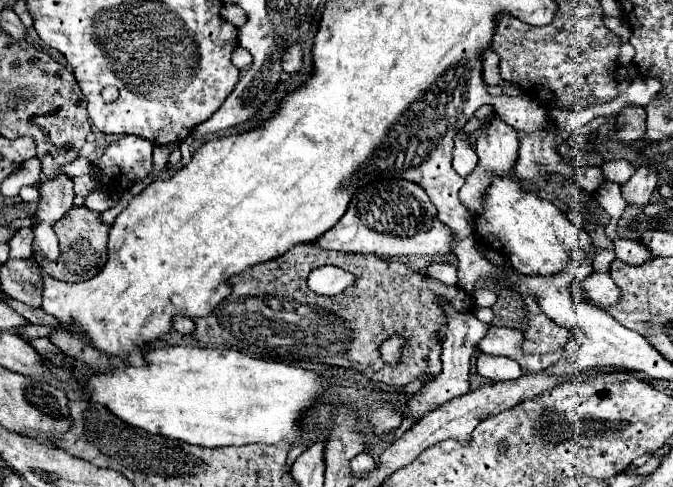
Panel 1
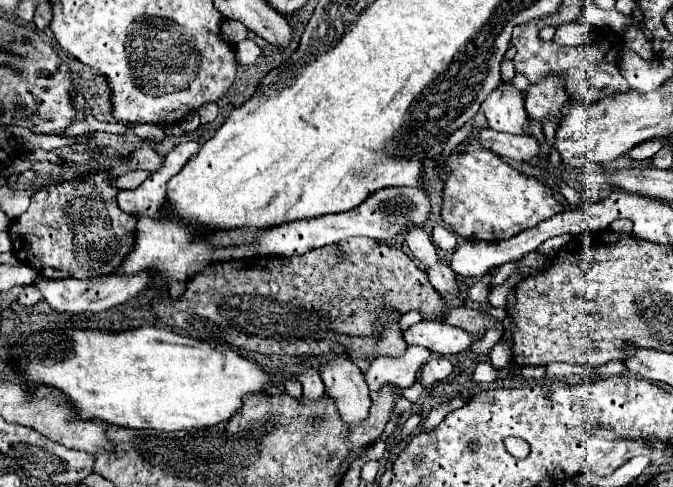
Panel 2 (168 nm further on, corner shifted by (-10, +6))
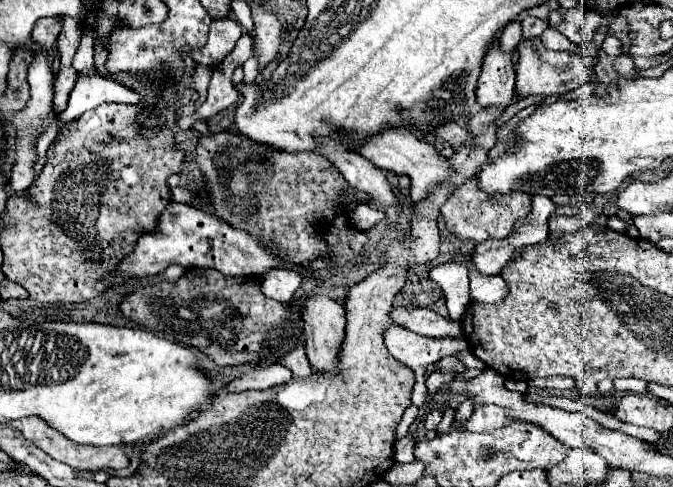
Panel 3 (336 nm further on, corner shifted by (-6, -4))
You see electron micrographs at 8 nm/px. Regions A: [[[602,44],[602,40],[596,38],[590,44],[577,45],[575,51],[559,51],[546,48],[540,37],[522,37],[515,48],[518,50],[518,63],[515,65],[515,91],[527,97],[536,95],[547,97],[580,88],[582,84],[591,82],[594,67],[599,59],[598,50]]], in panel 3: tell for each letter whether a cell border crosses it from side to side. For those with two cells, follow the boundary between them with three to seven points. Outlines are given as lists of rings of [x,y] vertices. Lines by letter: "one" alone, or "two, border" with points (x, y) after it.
A: one

